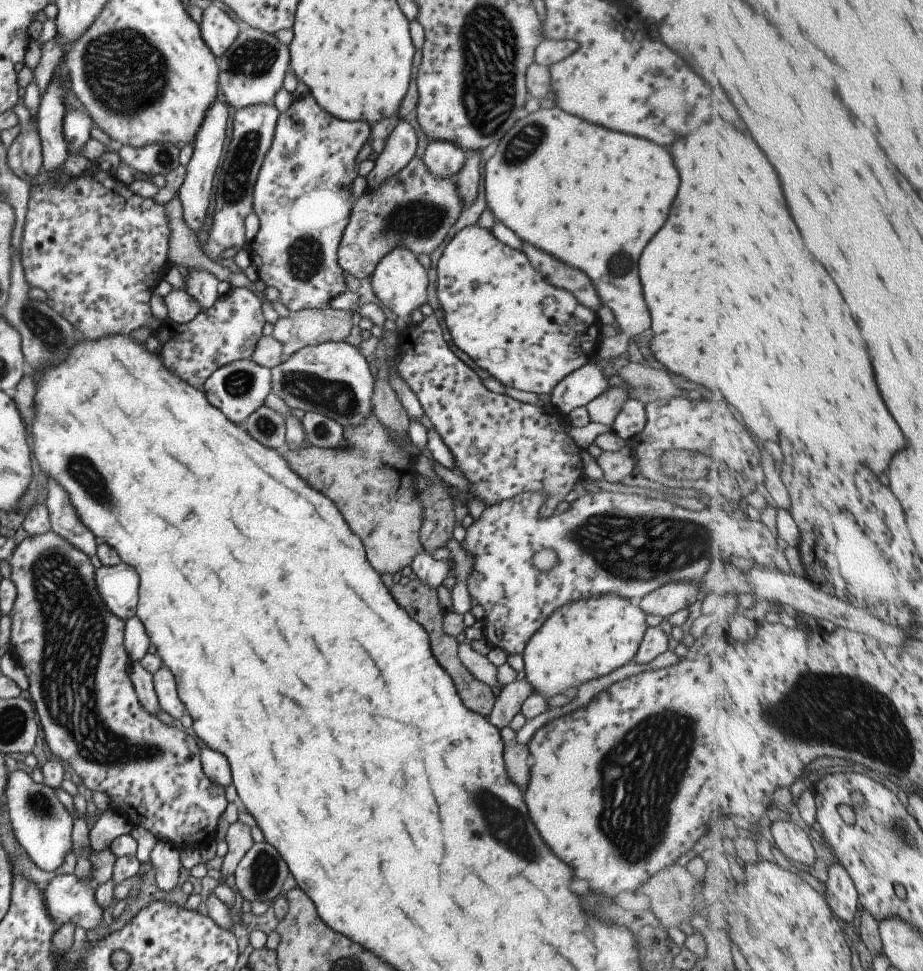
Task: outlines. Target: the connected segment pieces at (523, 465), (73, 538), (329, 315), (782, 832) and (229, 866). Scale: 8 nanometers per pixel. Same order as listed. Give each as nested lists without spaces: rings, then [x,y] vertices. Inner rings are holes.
[[[434,313],[424,316],[423,321],[418,324],[411,323],[403,327],[398,338],[397,369],[404,384],[408,384],[408,388],[416,394],[424,413],[442,437],[442,442],[452,452],[456,470],[468,480],[468,490],[450,487],[452,501],[458,498],[468,507],[468,500],[476,498],[482,500],[486,507],[490,507],[523,492],[546,491],[547,499],[540,507],[539,514],[543,518],[550,518],[554,515],[556,506],[572,492],[574,485],[584,478],[584,464],[580,456],[582,450],[568,434],[564,424],[565,416],[551,404],[531,405],[490,391],[476,372],[452,352],[443,336],[444,332]]]
[[[47,478],[48,495],[46,504],[49,512],[51,530],[58,536],[68,540],[74,548],[78,548],[92,558],[97,554],[98,539],[78,518],[76,508],[72,506],[66,490],[52,478]]]
[[[304,308],[304,310],[290,310],[286,317],[279,316],[274,323],[273,336],[282,344],[284,359],[290,358],[301,348],[322,344],[324,342],[342,342],[352,332],[353,311],[343,309],[326,308]]]
[[[780,820],[772,825],[772,833],[777,848],[788,858],[806,866],[815,866],[818,860],[814,848],[815,836],[810,836],[802,826],[795,821]]]
[[[241,821],[233,822],[226,833],[225,841],[228,851],[223,858],[221,866],[222,874],[231,876],[236,872],[235,868],[240,864],[246,852],[255,843],[251,833],[252,828]]]

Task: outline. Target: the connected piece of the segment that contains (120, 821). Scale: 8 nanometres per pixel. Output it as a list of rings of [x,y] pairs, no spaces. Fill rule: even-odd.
[[[110,808],[102,812],[93,828],[89,830],[89,846],[94,852],[102,852],[102,850],[109,848],[113,840],[132,828],[132,824],[129,824],[118,812]]]

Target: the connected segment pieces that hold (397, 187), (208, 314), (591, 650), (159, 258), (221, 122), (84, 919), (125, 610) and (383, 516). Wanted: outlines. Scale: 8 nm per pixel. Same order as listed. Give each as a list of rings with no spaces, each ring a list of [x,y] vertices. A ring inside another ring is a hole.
[[[415,156],[398,174],[374,190],[364,191],[354,202],[350,222],[344,229],[337,252],[344,272],[362,280],[371,277],[378,262],[392,248],[406,248],[420,254],[432,254],[448,236],[448,230],[464,209],[455,178],[434,178],[428,174],[423,159]]]
[[[242,286],[242,288],[232,287],[226,294],[219,296],[219,299],[208,310],[201,310],[196,318],[186,324],[173,324],[168,318],[164,319],[156,332],[156,338],[159,339],[161,346],[160,354],[158,354],[160,360],[164,360],[164,364],[172,372],[180,372],[180,376],[186,382],[194,384],[196,388],[204,388],[204,382],[212,376],[213,372],[237,360],[250,359],[254,354],[256,345],[263,337],[262,328],[266,324],[264,315],[262,315],[263,301],[258,298],[256,292],[252,292],[246,286]]]
[[[616,594],[578,600],[548,616],[522,652],[525,679],[544,698],[574,695],[582,684],[630,663],[647,629],[645,612]]]
[[[91,169],[60,184],[32,186],[27,208],[20,240],[26,282],[32,289],[44,290],[46,304],[72,324],[81,338],[130,334],[151,322],[150,297],[166,276],[164,266],[169,263],[170,222],[166,205],[132,194],[112,172],[99,175]]]
[[[216,99],[214,104],[208,108],[204,116],[204,124],[200,126],[196,140],[193,144],[193,154],[186,167],[186,178],[179,188],[179,198],[183,208],[184,223],[197,236],[206,219],[207,210],[211,201],[213,180],[218,170],[224,140],[226,140],[226,128],[228,128],[229,108],[232,107],[227,101]]]
[[[94,868],[84,878],[78,878],[74,874],[55,876],[50,884],[46,884],[42,890],[44,908],[56,922],[58,930],[64,924],[93,930],[104,920],[103,910],[98,906],[94,895],[97,886]]]
[[[122,564],[100,566],[95,570],[96,588],[104,604],[118,618],[127,621],[136,615],[138,602],[138,574]]]
[[[370,412],[370,416],[362,426],[350,426],[343,428],[343,431],[348,440],[348,448],[320,448],[308,443],[298,450],[282,448],[279,451],[288,460],[288,464],[300,474],[300,478],[306,478],[312,484],[312,488],[320,490],[338,506],[352,532],[356,532],[356,536],[360,536],[360,540],[364,542],[366,556],[372,568],[376,568],[376,572],[380,574],[390,572],[394,575],[410,566],[416,554],[427,552],[424,550],[424,544],[420,542],[424,504],[420,504],[419,493],[414,488],[414,478],[419,473],[420,456],[416,457],[406,448],[398,446],[392,438],[392,432],[388,432],[388,428],[380,424],[374,412]]]

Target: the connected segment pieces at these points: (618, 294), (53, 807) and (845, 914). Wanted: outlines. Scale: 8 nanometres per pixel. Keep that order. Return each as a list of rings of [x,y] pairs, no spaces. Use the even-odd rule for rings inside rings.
[[[552,108],[552,110],[539,109],[533,113],[529,113],[526,117],[518,119],[516,124],[506,132],[504,138],[497,144],[495,154],[486,162],[486,166],[484,166],[484,186],[487,206],[492,210],[495,220],[500,220],[506,228],[510,228],[523,242],[528,242],[528,244],[540,248],[542,252],[546,252],[546,254],[550,254],[550,256],[566,262],[570,268],[576,268],[588,274],[588,278],[592,280],[592,284],[594,284],[594,288],[596,288],[596,292],[600,296],[600,302],[602,302],[603,306],[608,306],[612,310],[615,324],[623,328],[622,334],[616,336],[616,338],[601,337],[596,350],[597,358],[604,359],[618,357],[619,355],[622,356],[627,351],[629,339],[636,334],[640,334],[642,330],[651,327],[650,310],[648,310],[646,300],[644,300],[642,283],[640,282],[640,278],[638,278],[638,258],[640,258],[644,246],[664,226],[664,222],[666,222],[666,218],[670,214],[672,202],[676,198],[678,186],[680,186],[678,170],[674,168],[672,158],[666,152],[666,148],[664,146],[658,146],[658,144],[654,144],[650,140],[644,140],[644,138],[626,136],[626,134],[620,134],[620,132],[612,132],[612,130],[594,126],[594,124],[584,122],[584,120],[580,120],[580,118],[564,112],[560,108]]]
[[[22,770],[8,772],[8,782],[4,790],[6,806],[12,832],[18,844],[24,849],[27,858],[31,859],[38,868],[46,872],[54,872],[60,868],[72,851],[73,816],[62,804],[56,792],[46,783],[37,784],[30,775]]]
[[[841,862],[832,865],[829,870],[829,878],[827,882],[827,892],[832,908],[836,908],[836,916],[844,920],[852,920],[858,916],[858,908],[860,908],[860,890],[856,886],[856,880],[848,868]]]

